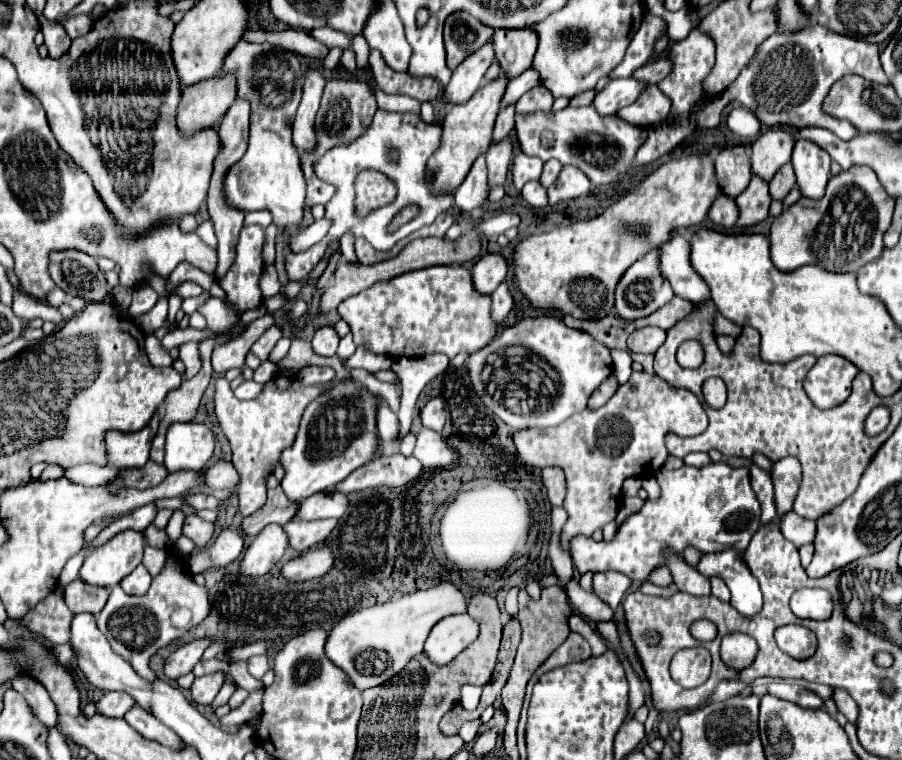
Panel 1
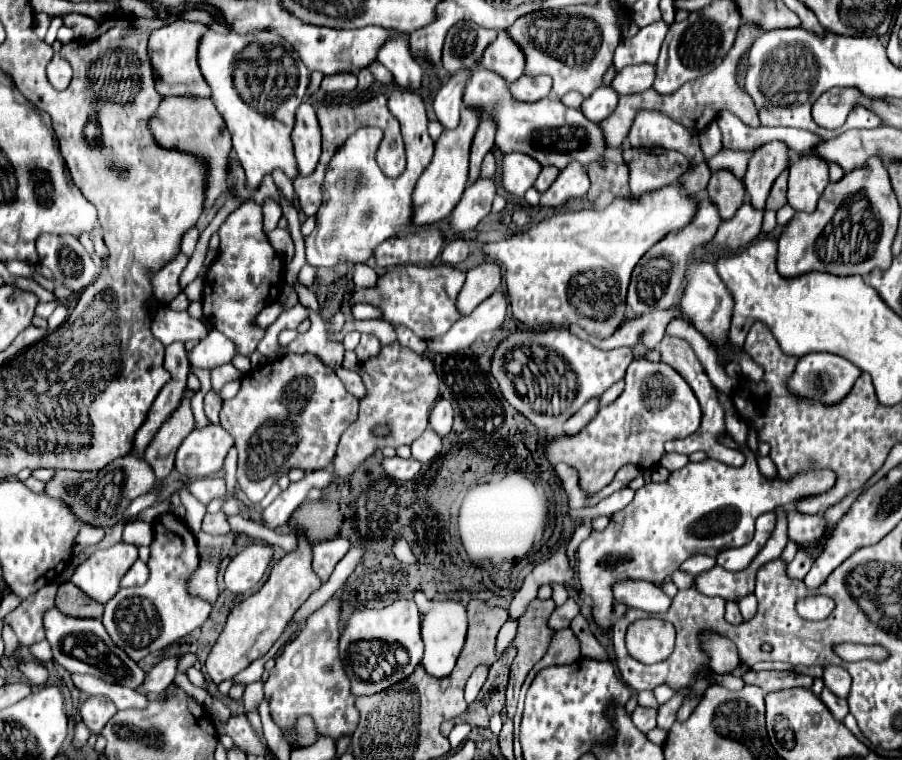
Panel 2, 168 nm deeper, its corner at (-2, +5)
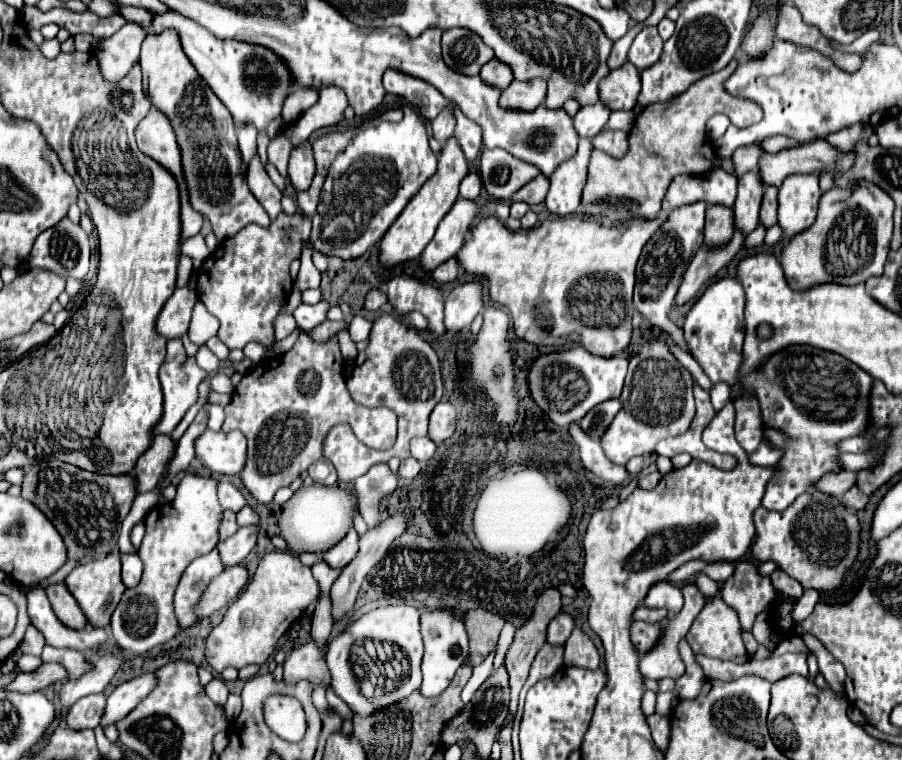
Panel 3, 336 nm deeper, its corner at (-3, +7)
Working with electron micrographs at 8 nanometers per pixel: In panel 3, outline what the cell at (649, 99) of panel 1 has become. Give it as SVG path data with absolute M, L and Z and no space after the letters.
M732 61L722 71L716 71L692 83L676 99L646 105L644 113L636 117L636 123L630 131L630 149L622 159L612 158L603 151L594 149L588 165L588 181L582 193L584 213L606 215L608 219L612 219L612 223L630 217L652 219L660 213L666 187L676 175L702 175L718 167L734 173L732 161L720 161L716 155L712 155L712 147L704 145L704 139L706 121L716 113L728 115L734 125L752 125L762 117L760 105L744 97L732 97L732 93L724 89L724 81L732 75L732 71L736 71L736 67L738 63Z

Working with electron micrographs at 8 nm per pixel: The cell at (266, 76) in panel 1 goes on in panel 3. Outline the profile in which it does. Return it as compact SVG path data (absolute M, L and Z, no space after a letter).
M158 13L154 17L152 33L160 33L164 29L176 29L182 41L182 49L200 73L200 77L210 85L210 89L216 93L216 97L226 105L230 111L234 125L254 125L258 131L266 131L270 139L276 139L276 135L286 127L286 121L282 117L282 105L286 97L294 91L292 89L292 77L288 77L288 65L280 61L280 57L272 55L270 49L264 49L260 45L248 45L232 39L216 39L208 29L200 27L196 21L176 13Z

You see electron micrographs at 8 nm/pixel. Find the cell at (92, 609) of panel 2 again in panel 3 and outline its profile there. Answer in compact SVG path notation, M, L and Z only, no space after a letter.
M64 583L48 585L46 593L48 593L48 599L52 603L52 609L54 609L56 617L64 625L68 625L72 629L84 629L84 627L88 627L88 619L84 617L84 613L80 611L78 601L68 593L68 587Z

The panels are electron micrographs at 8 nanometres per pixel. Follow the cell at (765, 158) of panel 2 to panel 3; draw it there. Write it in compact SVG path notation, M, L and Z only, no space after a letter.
M758 171L746 173L738 181L738 197L734 203L734 225L744 233L750 233L758 225L760 201L764 195L764 183L760 181Z

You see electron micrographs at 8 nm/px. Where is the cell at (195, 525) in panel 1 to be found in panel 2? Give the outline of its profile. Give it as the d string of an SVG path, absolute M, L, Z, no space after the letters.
M220 511L219 513L207 513L202 521L201 529L209 535L227 535L231 533L231 527L227 523L227 515Z

